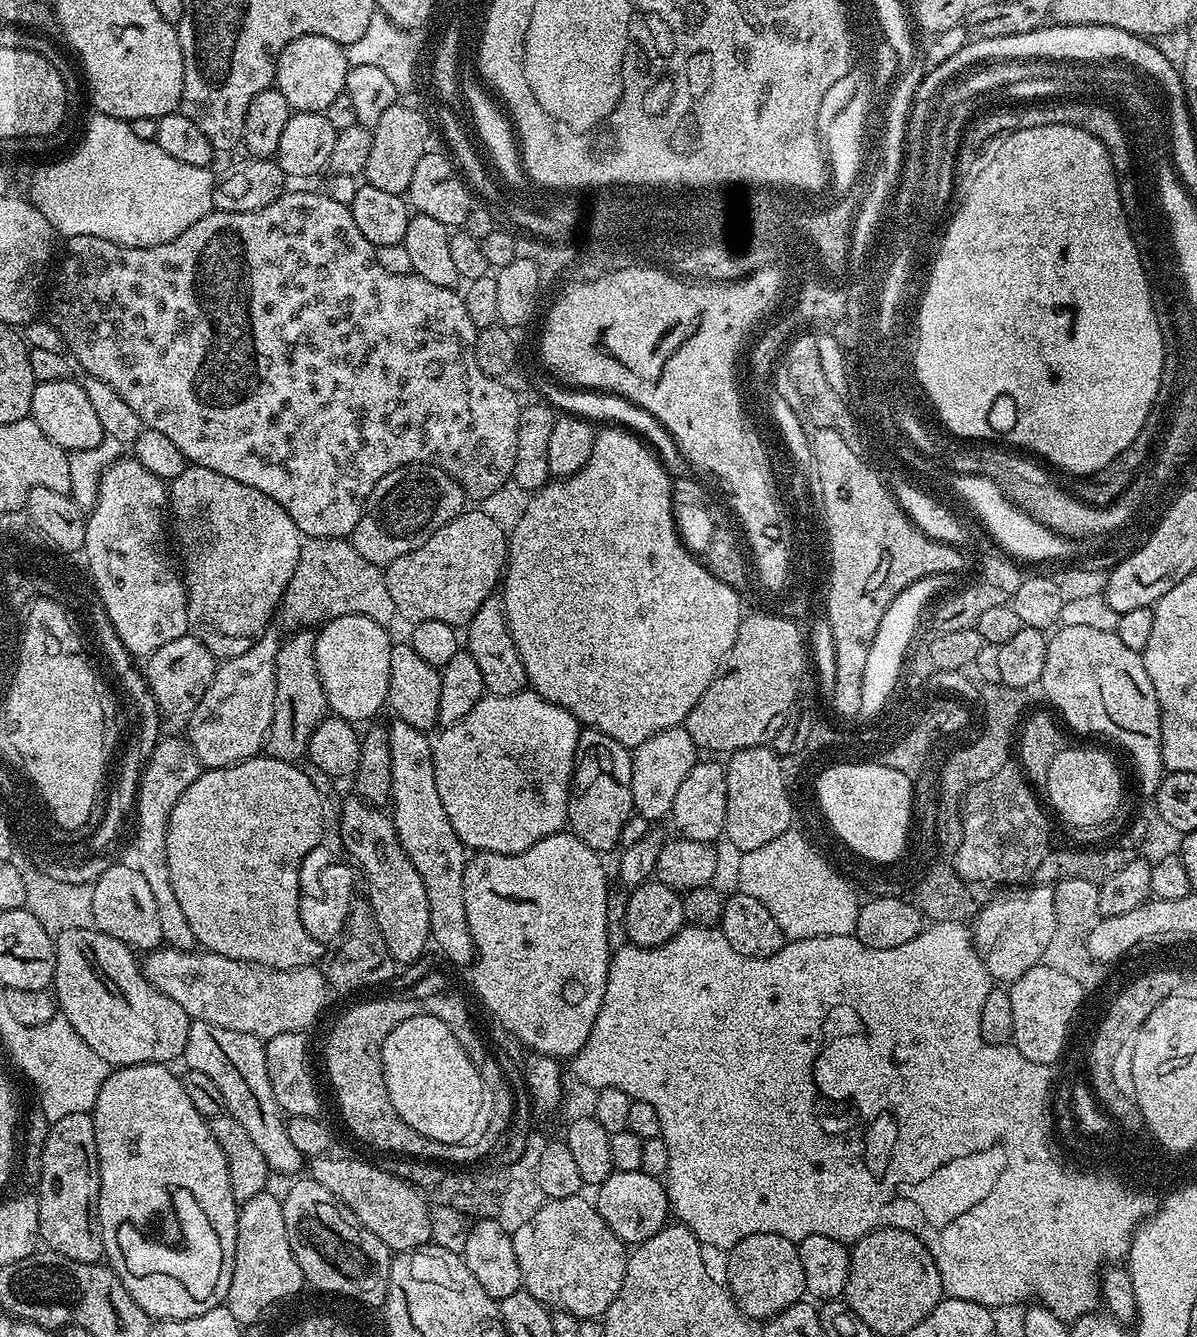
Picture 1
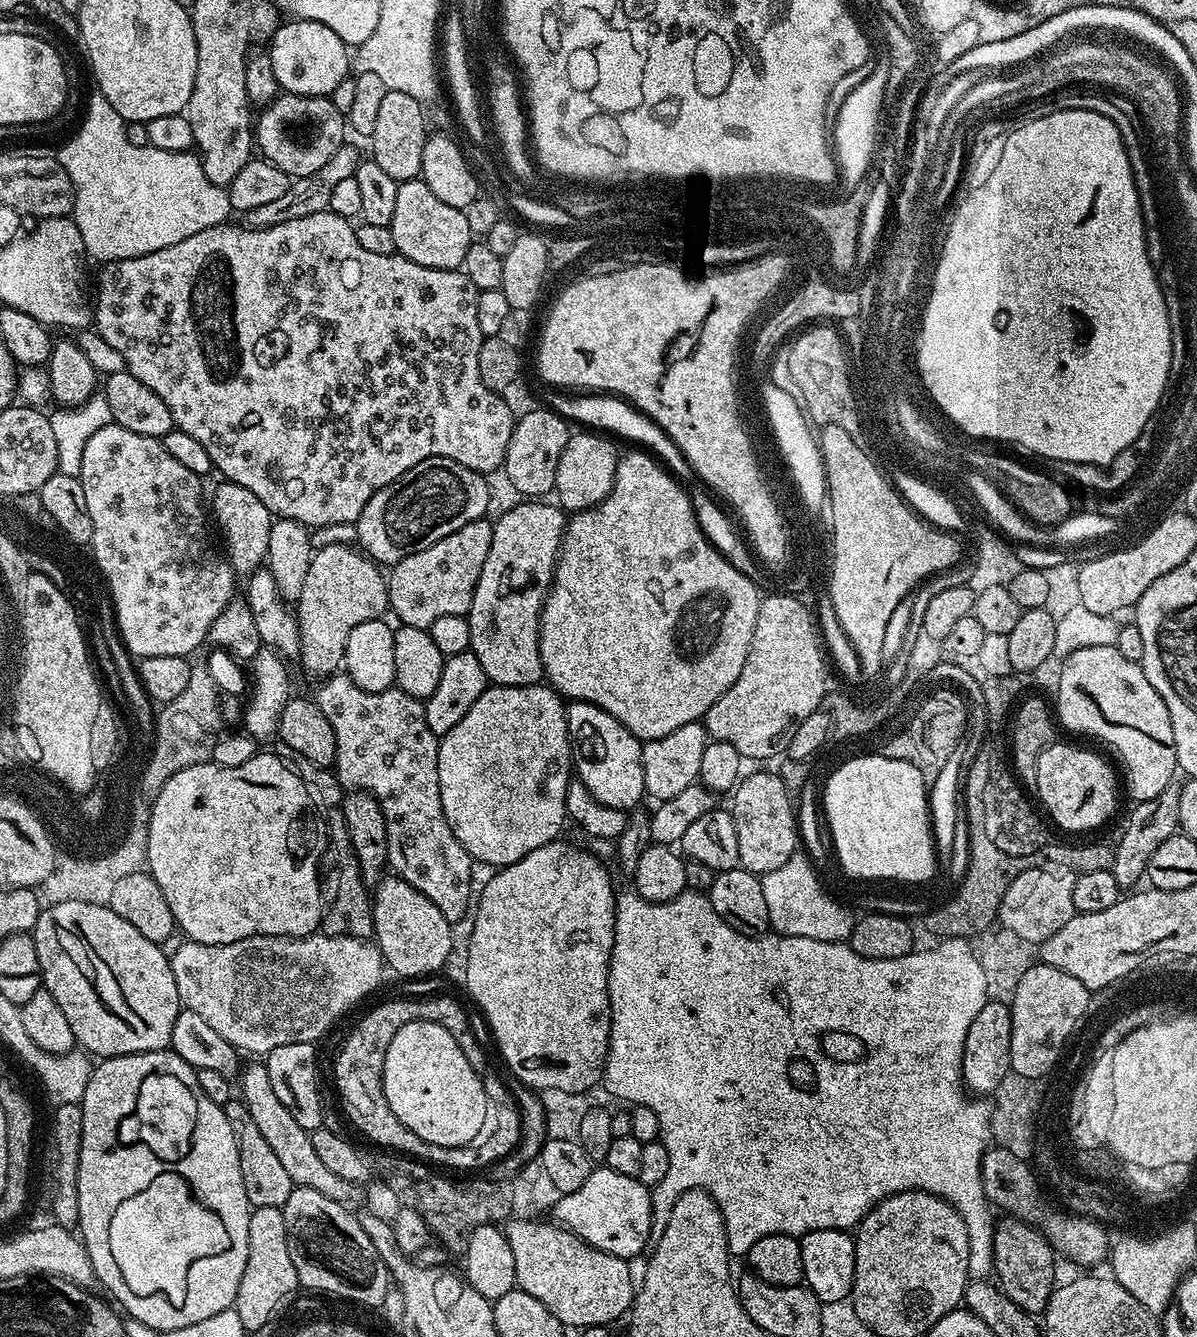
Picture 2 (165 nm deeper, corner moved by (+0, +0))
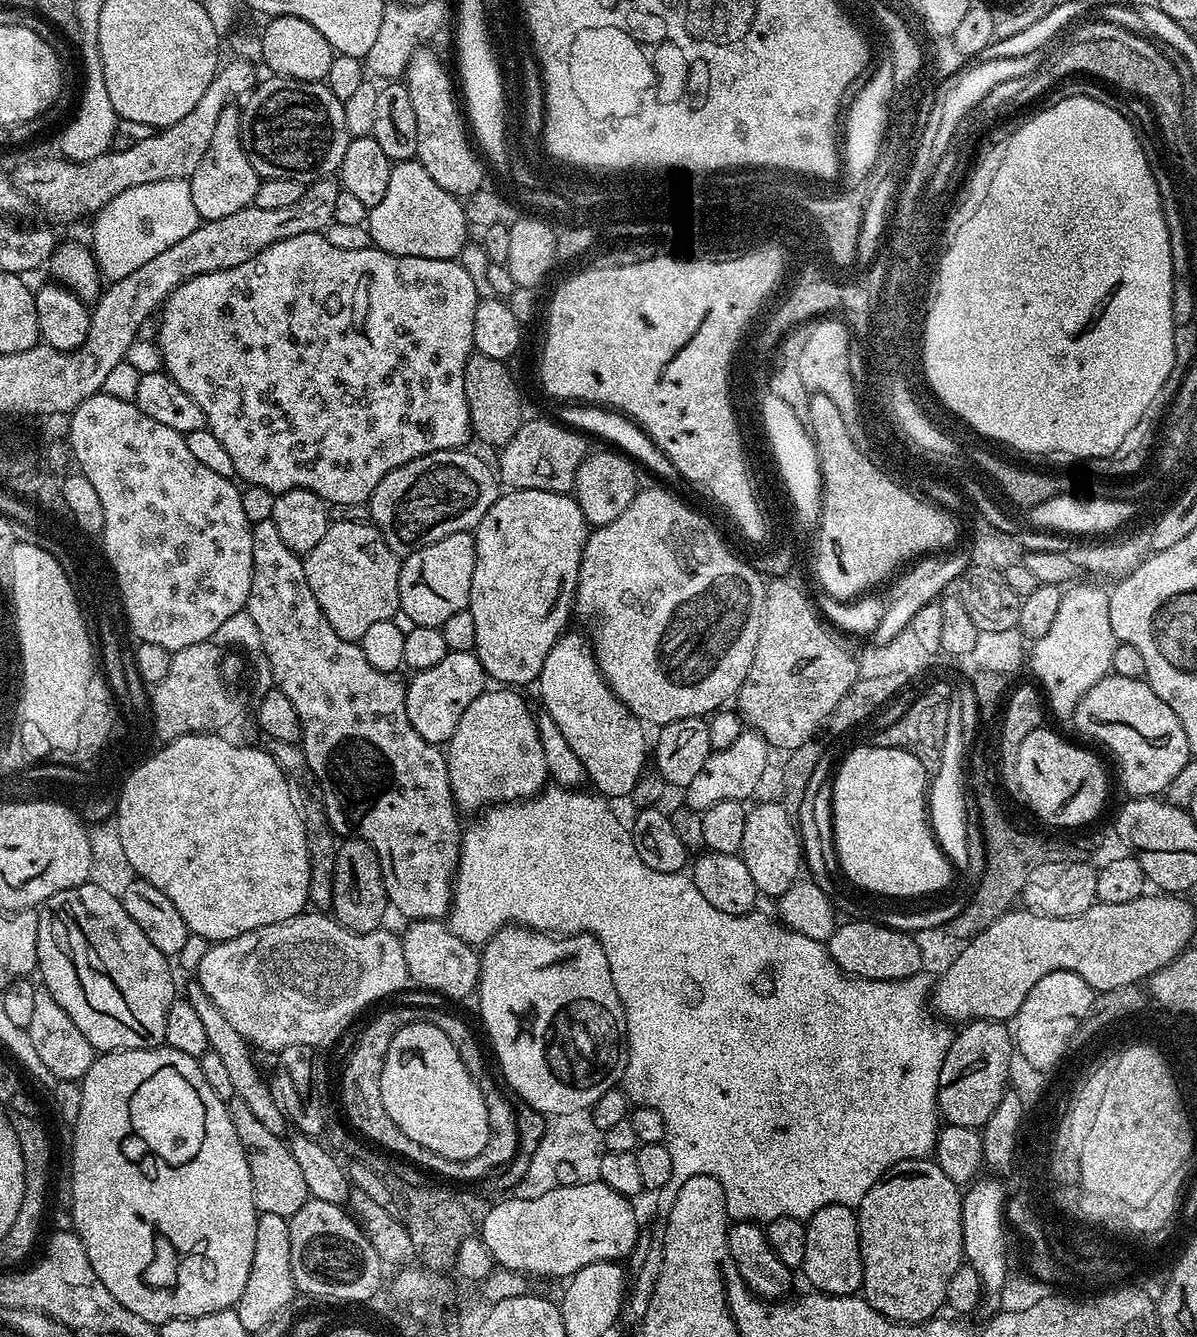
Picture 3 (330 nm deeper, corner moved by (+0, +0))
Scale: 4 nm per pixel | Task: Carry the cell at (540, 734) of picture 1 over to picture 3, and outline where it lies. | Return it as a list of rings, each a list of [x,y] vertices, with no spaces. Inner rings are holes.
[[[508,686],[493,689],[466,706],[466,714],[446,741],[448,786],[461,813],[479,813],[489,806],[535,797],[549,779],[533,710],[516,693],[519,691]]]

